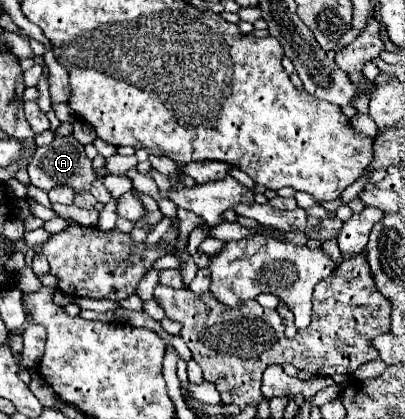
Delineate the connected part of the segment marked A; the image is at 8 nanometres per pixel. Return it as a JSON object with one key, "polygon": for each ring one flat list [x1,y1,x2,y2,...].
{"polygon":[[68,136,68,138,56,138,48,146,36,148,36,152,28,164,28,176,30,176,32,186,36,186,44,192,48,192,50,188,60,186,60,184,70,186,74,192,86,192,86,190,90,190,92,182,96,180,96,170,92,168,92,160,84,154,84,146,74,136]]}

